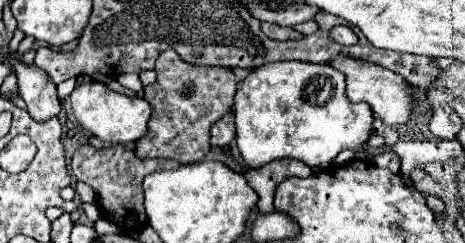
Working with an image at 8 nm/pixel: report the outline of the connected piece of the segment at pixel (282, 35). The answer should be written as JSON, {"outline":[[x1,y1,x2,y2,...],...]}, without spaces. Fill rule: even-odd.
{"outline":[[262,23,262,31,274,41,290,41,290,39,304,37,302,33,298,33,292,27,280,27,280,25,270,25,270,23]]}

